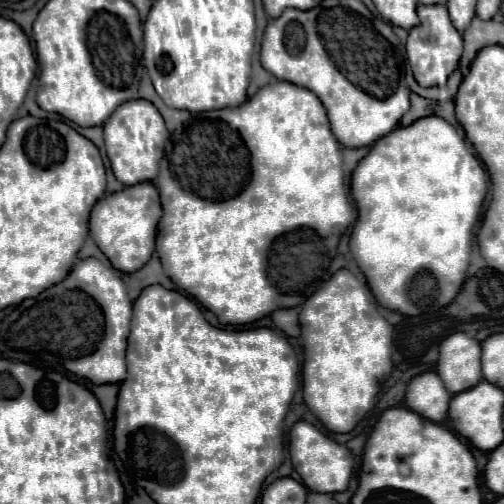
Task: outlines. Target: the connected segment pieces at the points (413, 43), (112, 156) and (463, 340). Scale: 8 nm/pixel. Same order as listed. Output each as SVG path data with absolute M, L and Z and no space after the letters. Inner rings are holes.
M419 6L417 14L419 14L419 24L409 30L409 38L405 46L409 66L419 86L425 88L445 86L447 78L453 74L463 54L463 38L449 22L449 12L445 10L445 6Z
M129 100L121 104L103 124L103 136L105 136L105 148L111 162L111 170L121 184L133 186L139 182L151 182L157 176L159 160L163 156L169 132L165 128L163 116L151 102Z
M455 332L439 346L437 374L451 394L465 392L483 380L481 344L465 332Z

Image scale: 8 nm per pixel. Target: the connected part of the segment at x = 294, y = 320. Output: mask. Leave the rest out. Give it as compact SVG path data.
M295 308L277 310L277 312L271 314L271 320L287 336L299 336L301 334L301 330L299 330L299 316L297 316L297 310Z

